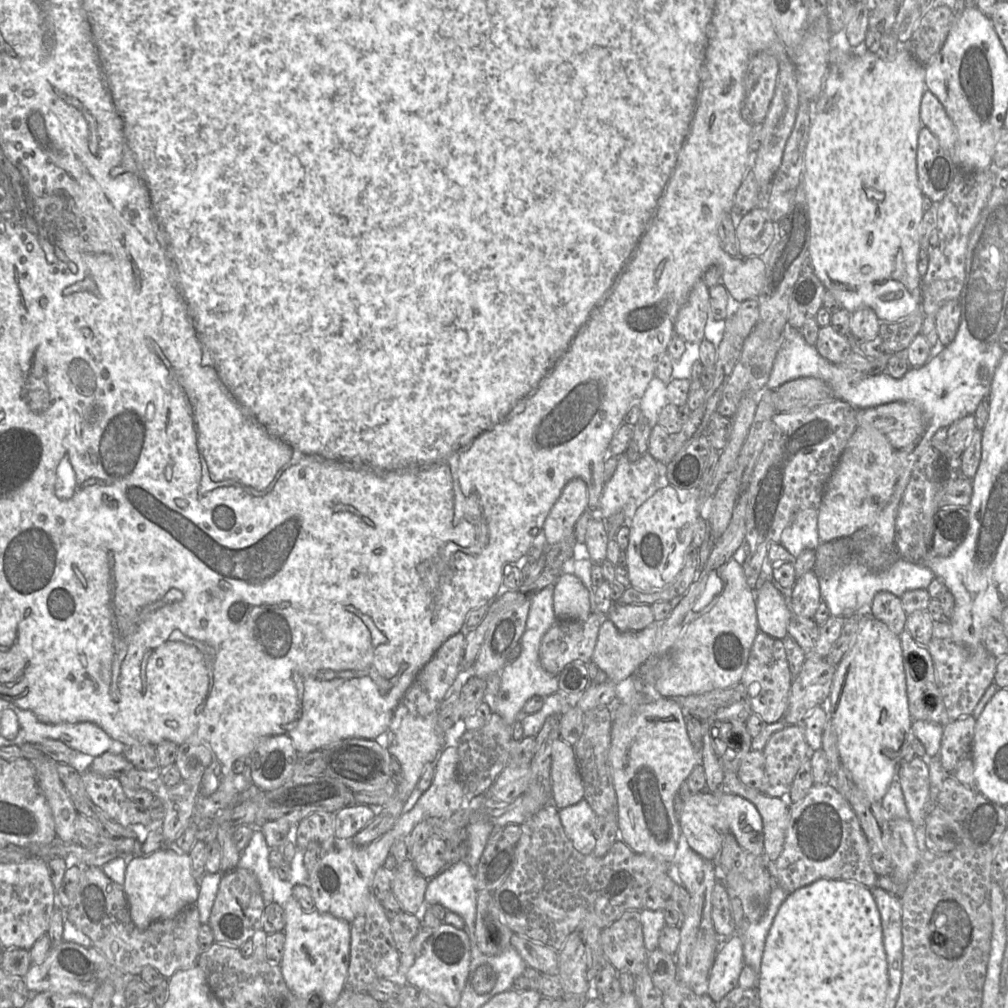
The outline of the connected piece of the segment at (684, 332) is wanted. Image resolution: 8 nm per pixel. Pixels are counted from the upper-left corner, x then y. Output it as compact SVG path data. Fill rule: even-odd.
M703 278L692 288L686 303L680 308L674 334L685 342L700 344L705 339L705 327L710 312L709 287Z

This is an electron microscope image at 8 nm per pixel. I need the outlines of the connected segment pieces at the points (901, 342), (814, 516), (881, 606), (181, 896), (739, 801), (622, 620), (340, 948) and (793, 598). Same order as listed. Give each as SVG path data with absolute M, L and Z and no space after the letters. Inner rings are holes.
M919 309L897 322L881 322L879 336L886 353L906 350L913 339L920 334L924 313Z
M808 508L799 511L791 525L783 530L780 543L794 558L804 550L815 550L821 543L818 535L818 510Z
M878 592L872 600L869 613L897 636L905 630L908 614L902 607L901 599L890 592Z
M174 843L173 847L130 858L126 865L123 892L130 917L141 930L154 921L175 917L187 906L195 904L199 895L199 882L192 875L189 853L178 851Z
M727 790L722 793L693 793L683 802L679 824L690 848L705 860L718 861L723 839L728 833L734 835L744 850L754 855L764 853L763 821L758 809L748 799Z
M614 604L607 618L621 631L639 631L654 621L651 606L648 604Z
M293 896L283 910L285 944L280 966L287 987L313 1006L334 1004L345 989L348 975L351 923L317 910L305 912Z
M810 570L796 579L790 596L790 606L797 615L812 619L820 602L819 581Z

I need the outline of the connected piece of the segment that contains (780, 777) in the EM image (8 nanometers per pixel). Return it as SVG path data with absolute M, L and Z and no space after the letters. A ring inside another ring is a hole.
M802 724L787 725L773 733L763 749L765 770L759 790L771 797L786 799L808 747Z

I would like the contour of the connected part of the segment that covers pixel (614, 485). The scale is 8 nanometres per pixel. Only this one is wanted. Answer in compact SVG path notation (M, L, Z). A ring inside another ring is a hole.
M647 451L638 461L630 461L625 454L618 456L618 465L613 476L605 483L600 497L597 516L608 519L616 513L623 513L629 522L637 508L650 498L658 489L666 487L666 465L657 461Z

